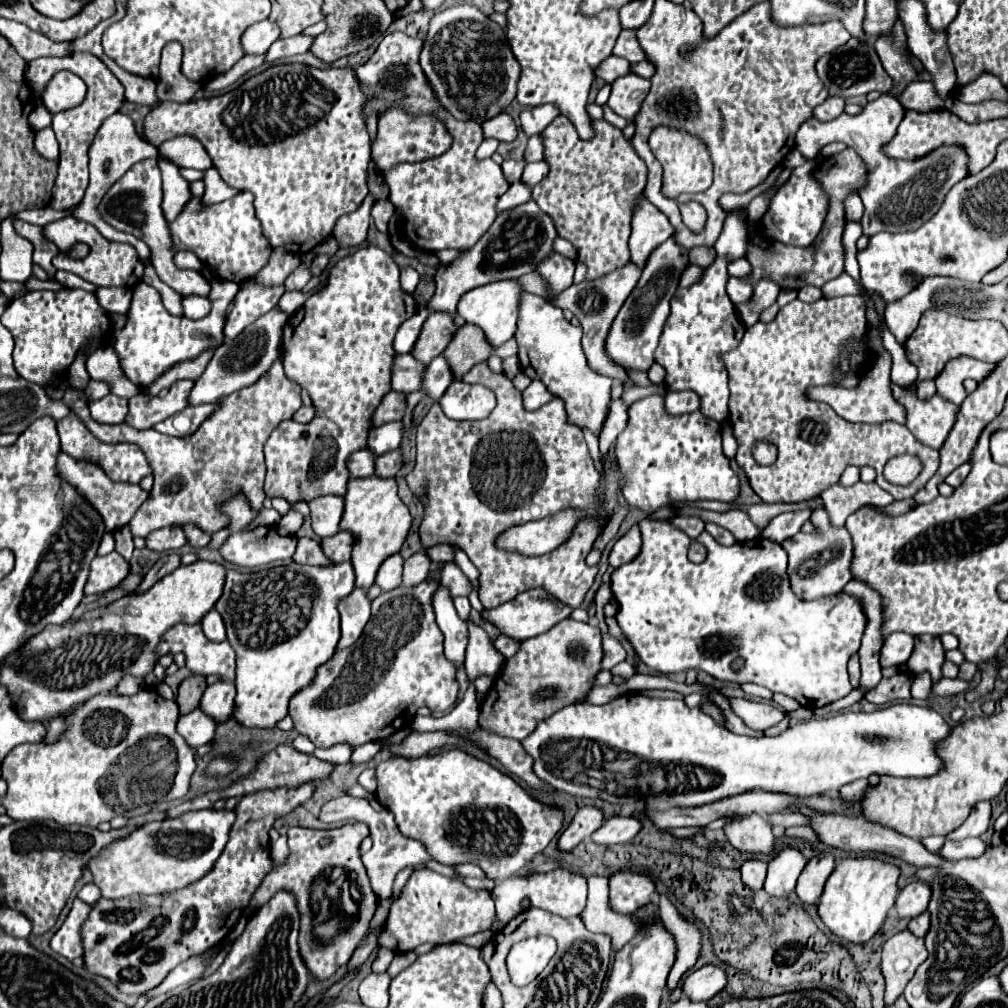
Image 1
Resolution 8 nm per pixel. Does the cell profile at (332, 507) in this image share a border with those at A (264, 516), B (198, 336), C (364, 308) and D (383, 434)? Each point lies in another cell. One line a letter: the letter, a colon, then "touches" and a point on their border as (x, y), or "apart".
A: apart
B: apart
C: touches (326, 495)
D: apart

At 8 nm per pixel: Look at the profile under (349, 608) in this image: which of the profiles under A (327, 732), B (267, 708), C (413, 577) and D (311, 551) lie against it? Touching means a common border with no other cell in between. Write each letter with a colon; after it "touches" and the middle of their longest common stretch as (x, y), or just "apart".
A: touches (362, 630)
B: touches (339, 617)
C: apart
D: apart

